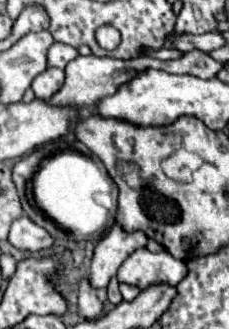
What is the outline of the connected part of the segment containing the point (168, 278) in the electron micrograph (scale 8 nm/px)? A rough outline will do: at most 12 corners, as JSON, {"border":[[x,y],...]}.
{"border":[[139,248],[119,267],[119,283],[141,290],[177,286],[185,262]]}

